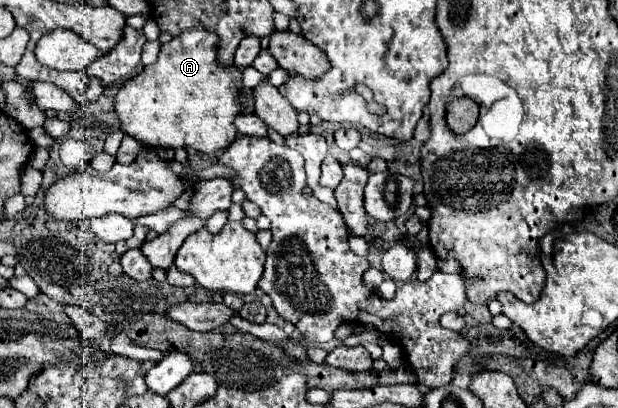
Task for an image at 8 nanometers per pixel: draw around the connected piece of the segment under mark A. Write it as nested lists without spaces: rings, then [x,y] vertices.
[[[204,28],[186,30],[180,36],[172,38],[168,44],[160,48],[158,60],[124,82],[114,96],[114,112],[120,120],[120,128],[142,142],[148,148],[196,148],[198,152],[212,154],[216,150],[224,150],[236,138],[234,116],[240,114],[236,104],[236,96],[242,90],[242,70],[236,66],[222,68],[216,64],[216,46],[218,36]]]

